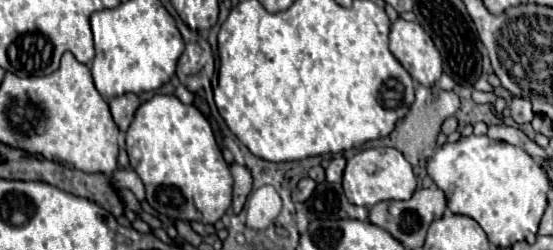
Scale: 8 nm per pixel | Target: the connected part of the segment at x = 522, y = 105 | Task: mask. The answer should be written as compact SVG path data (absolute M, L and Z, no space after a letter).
M513 98L511 104L509 104L509 110L511 110L511 118L517 124L525 124L525 122L531 122L535 118L531 102L525 100L525 98Z

